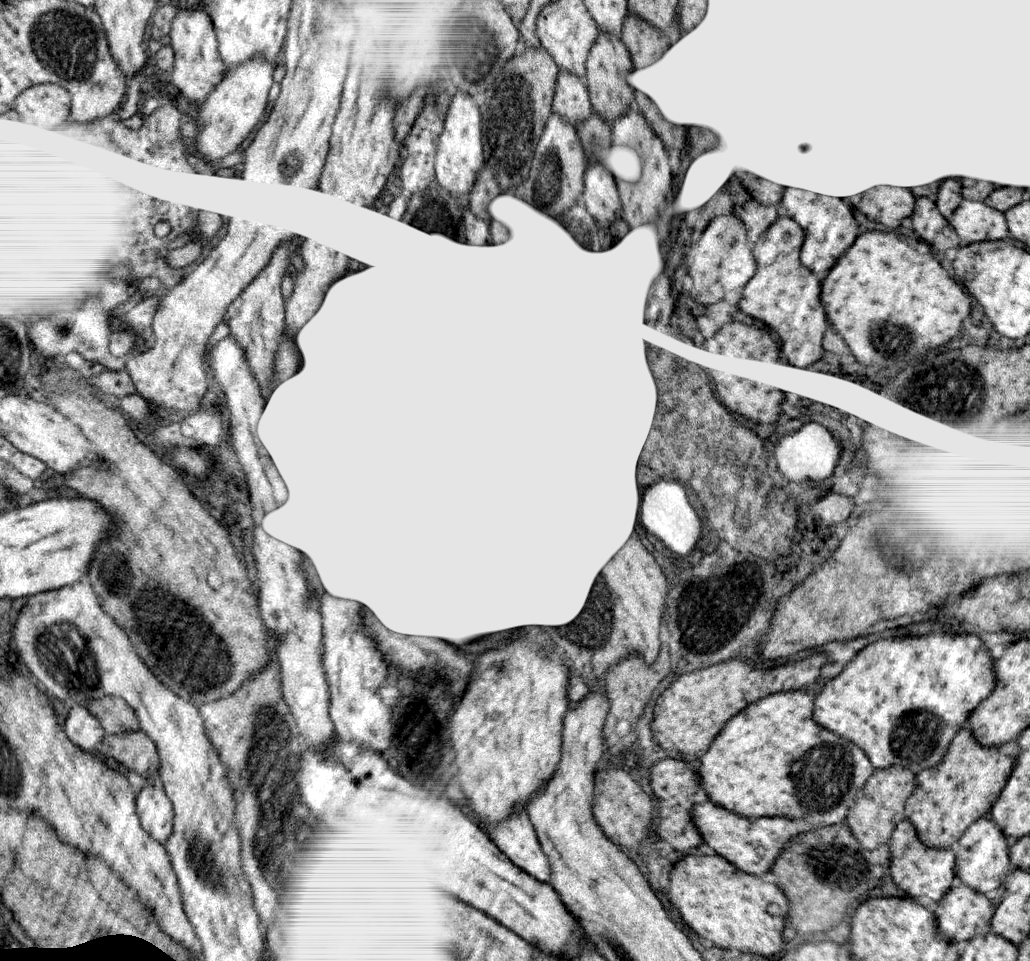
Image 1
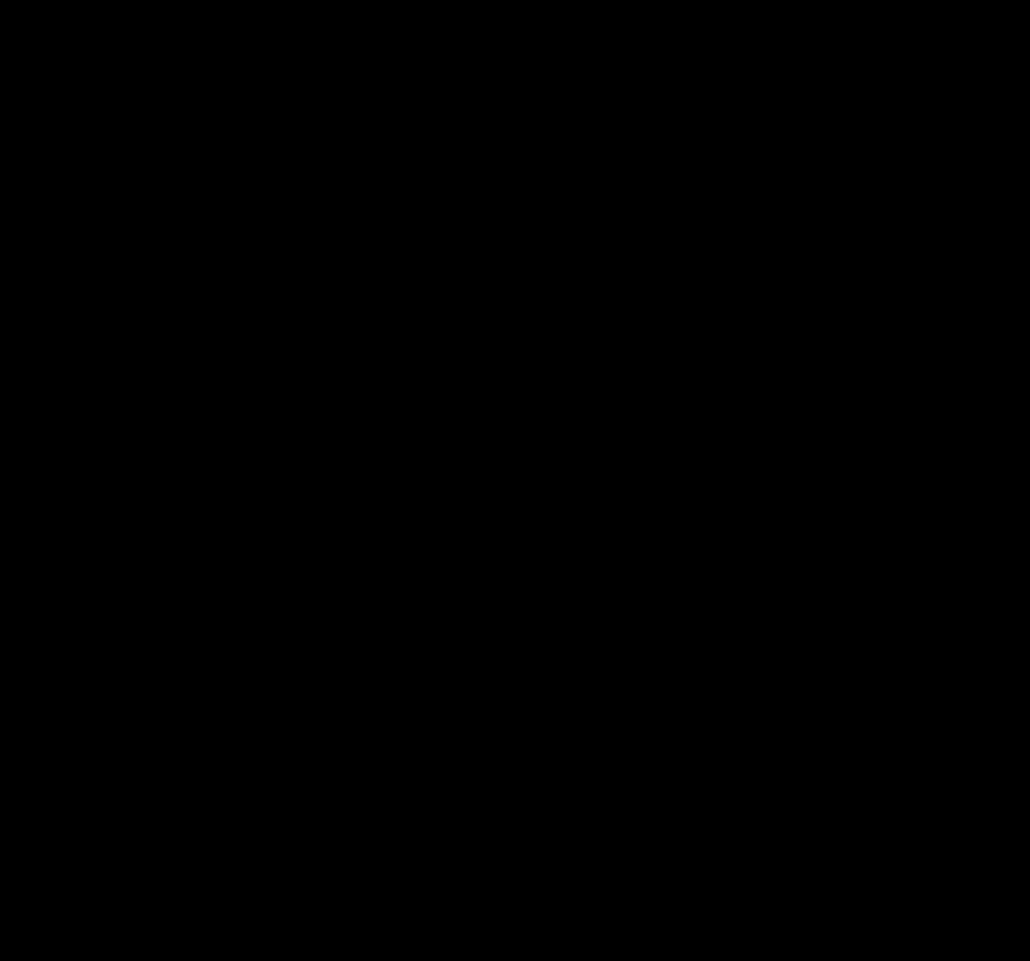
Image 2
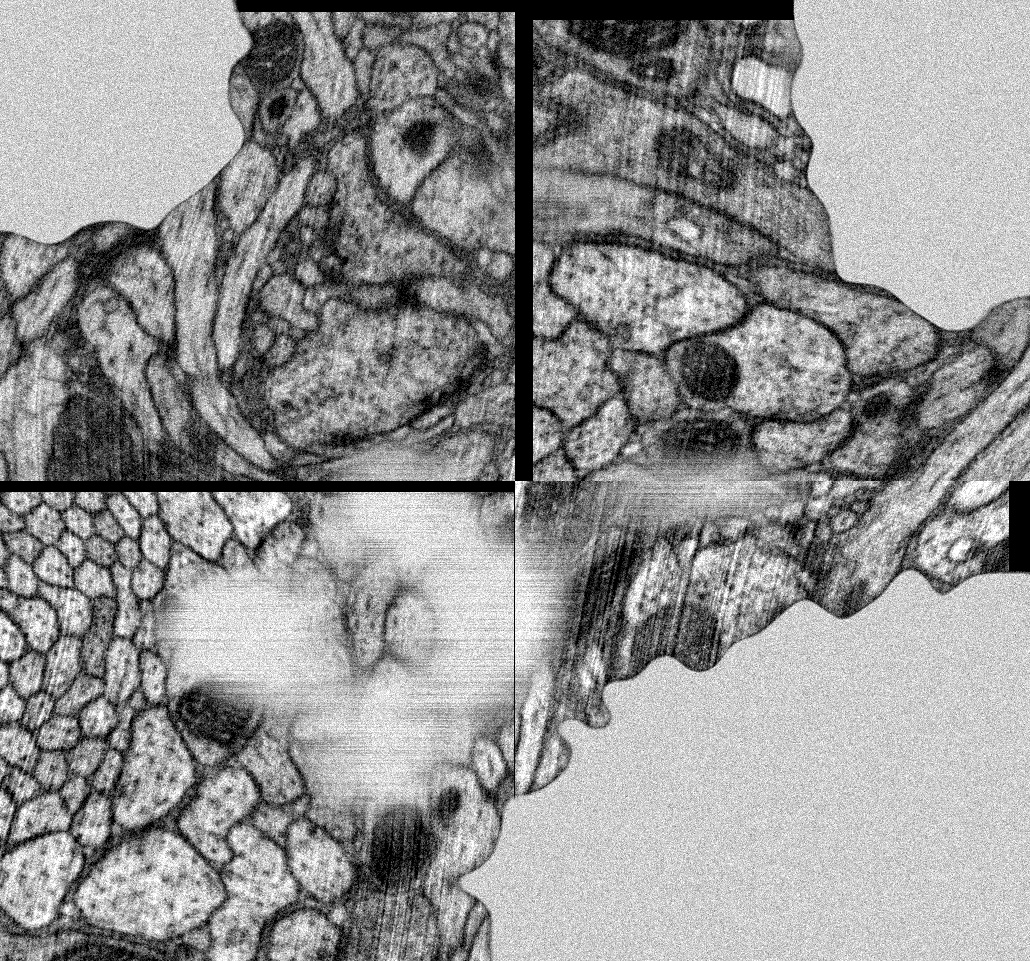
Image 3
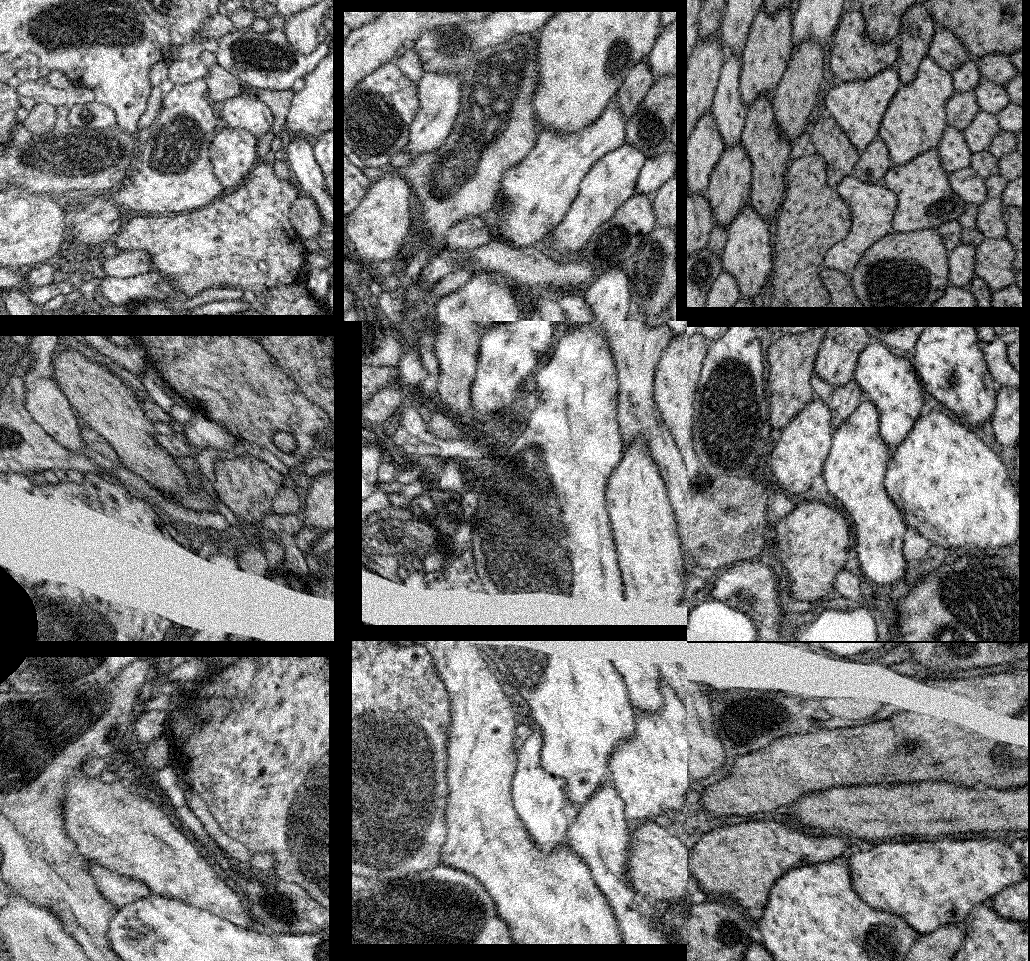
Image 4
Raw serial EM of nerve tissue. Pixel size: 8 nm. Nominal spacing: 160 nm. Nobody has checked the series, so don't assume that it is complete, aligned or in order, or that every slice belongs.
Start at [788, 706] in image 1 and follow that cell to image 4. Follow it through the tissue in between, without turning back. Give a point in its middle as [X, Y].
[816, 921]

